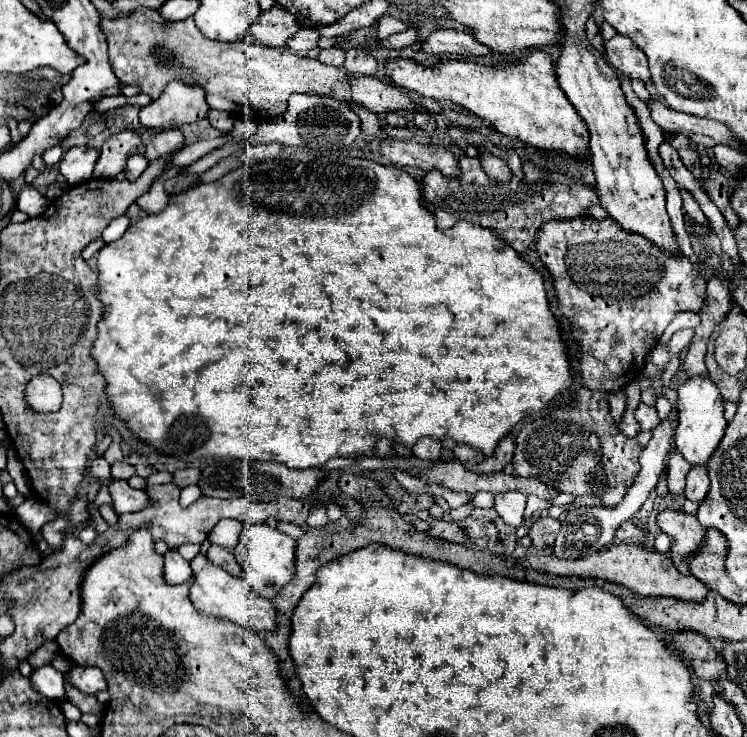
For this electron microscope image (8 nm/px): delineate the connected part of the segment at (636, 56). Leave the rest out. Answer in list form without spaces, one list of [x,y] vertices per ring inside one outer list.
[[[617,34],[609,42],[605,42],[605,56],[609,66],[623,72],[631,80],[641,80],[645,84],[651,80],[645,54],[627,36]]]

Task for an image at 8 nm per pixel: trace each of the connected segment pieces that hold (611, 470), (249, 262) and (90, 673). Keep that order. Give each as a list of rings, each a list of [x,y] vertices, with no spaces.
[[[581,388],[579,392],[575,392],[569,398],[567,404],[563,404],[555,410],[543,410],[539,414],[533,414],[531,418],[527,418],[521,424],[521,428],[515,436],[517,448],[515,448],[515,456],[513,456],[513,466],[515,466],[515,474],[525,476],[525,478],[533,476],[533,478],[541,480],[543,484],[557,488],[559,492],[567,492],[577,498],[579,496],[599,496],[605,502],[605,506],[615,506],[617,502],[621,502],[621,498],[633,484],[633,480],[639,472],[637,456],[643,450],[643,446],[649,442],[649,438],[651,438],[649,432],[639,432],[635,438],[627,438],[619,430],[619,426],[613,424],[613,416],[611,416],[609,404],[607,404],[607,394],[599,392],[599,390]]]
[[[287,148],[285,154],[277,160],[261,162],[261,164],[243,164],[237,170],[231,170],[229,174],[221,176],[217,182],[209,184],[197,184],[187,190],[181,190],[173,194],[165,206],[163,212],[159,214],[147,214],[133,222],[127,232],[111,242],[105,244],[99,250],[97,256],[97,284],[95,284],[95,296],[103,304],[103,316],[97,324],[97,340],[93,344],[93,360],[97,360],[97,368],[101,376],[105,376],[105,394],[107,402],[117,418],[121,418],[127,424],[127,430],[141,442],[153,446],[165,456],[179,458],[183,462],[199,460],[199,458],[251,458],[251,460],[273,460],[281,462],[293,470],[305,470],[305,468],[321,468],[327,464],[327,460],[335,456],[351,456],[351,458],[381,458],[390,459],[396,454],[393,452],[393,442],[401,442],[407,448],[411,448],[419,438],[423,436],[437,436],[445,440],[447,436],[453,438],[459,444],[469,444],[483,454],[491,456],[497,442],[517,424],[525,418],[525,414],[539,412],[547,408],[565,388],[571,384],[571,368],[569,360],[565,354],[565,346],[559,338],[559,328],[557,320],[553,318],[549,310],[549,302],[545,296],[545,286],[543,286],[543,276],[533,270],[513,248],[505,252],[505,242],[499,240],[491,230],[469,224],[469,222],[459,222],[449,230],[439,232],[435,226],[435,218],[419,204],[421,202],[421,188],[419,182],[413,180],[403,168],[393,168],[393,166],[381,166],[371,160],[361,160],[361,158],[329,158],[329,156],[313,156],[305,152],[303,148]]]
[[[73,666],[71,672],[67,674],[67,680],[69,680],[71,686],[75,686],[77,690],[81,690],[83,694],[95,696],[97,692],[107,690],[107,680],[105,680],[105,676],[99,672],[99,668]]]

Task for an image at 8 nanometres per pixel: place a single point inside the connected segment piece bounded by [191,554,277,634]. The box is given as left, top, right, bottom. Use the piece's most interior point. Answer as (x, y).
(214, 593)

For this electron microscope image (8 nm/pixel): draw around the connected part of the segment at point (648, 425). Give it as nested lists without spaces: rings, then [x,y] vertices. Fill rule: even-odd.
[[[639,404],[639,408],[635,410],[635,420],[639,422],[641,430],[653,430],[657,428],[659,424],[659,418],[657,418],[657,410],[655,406],[647,406],[647,404]]]

